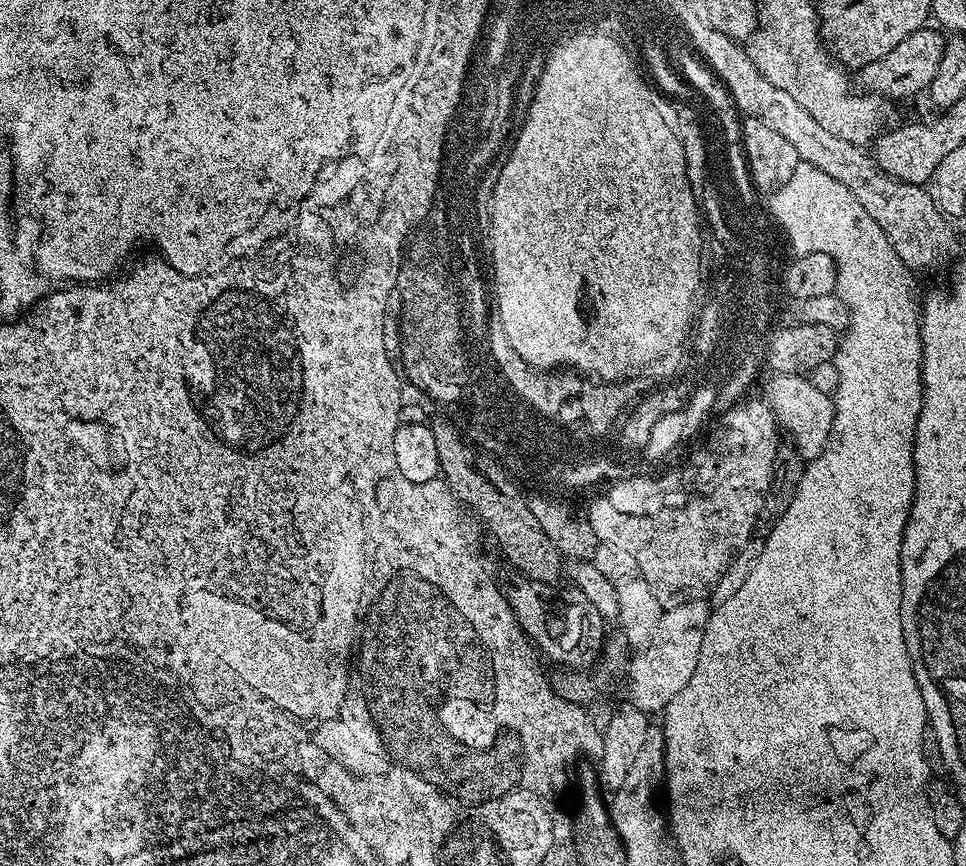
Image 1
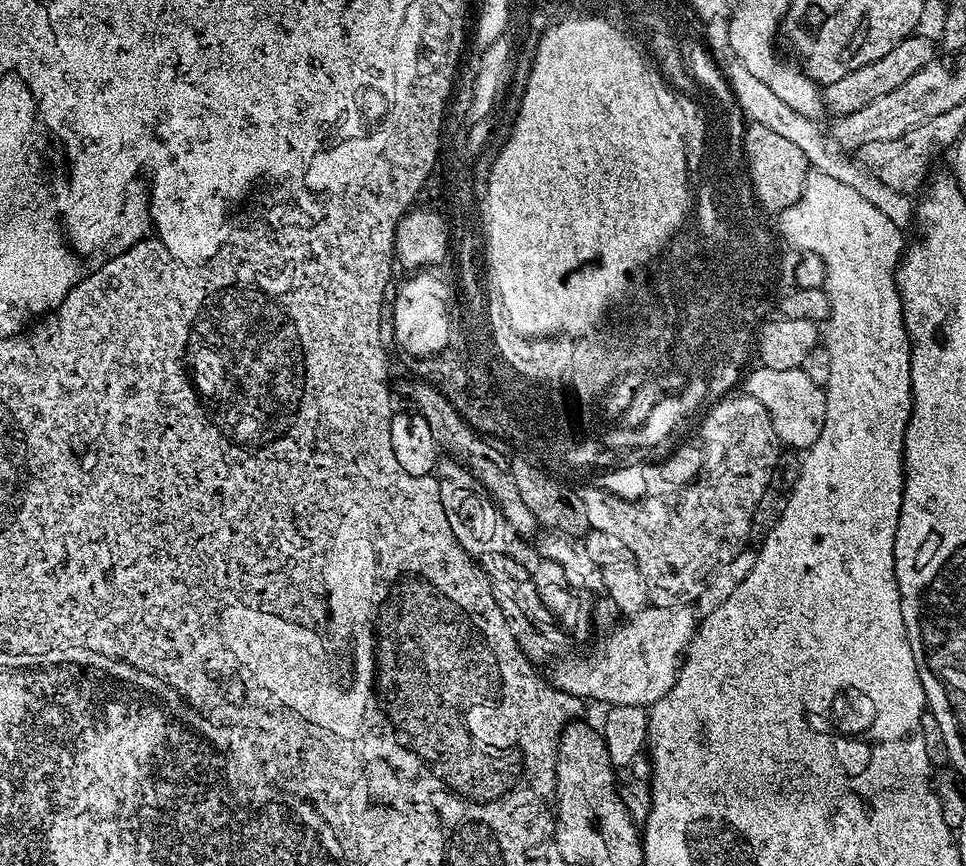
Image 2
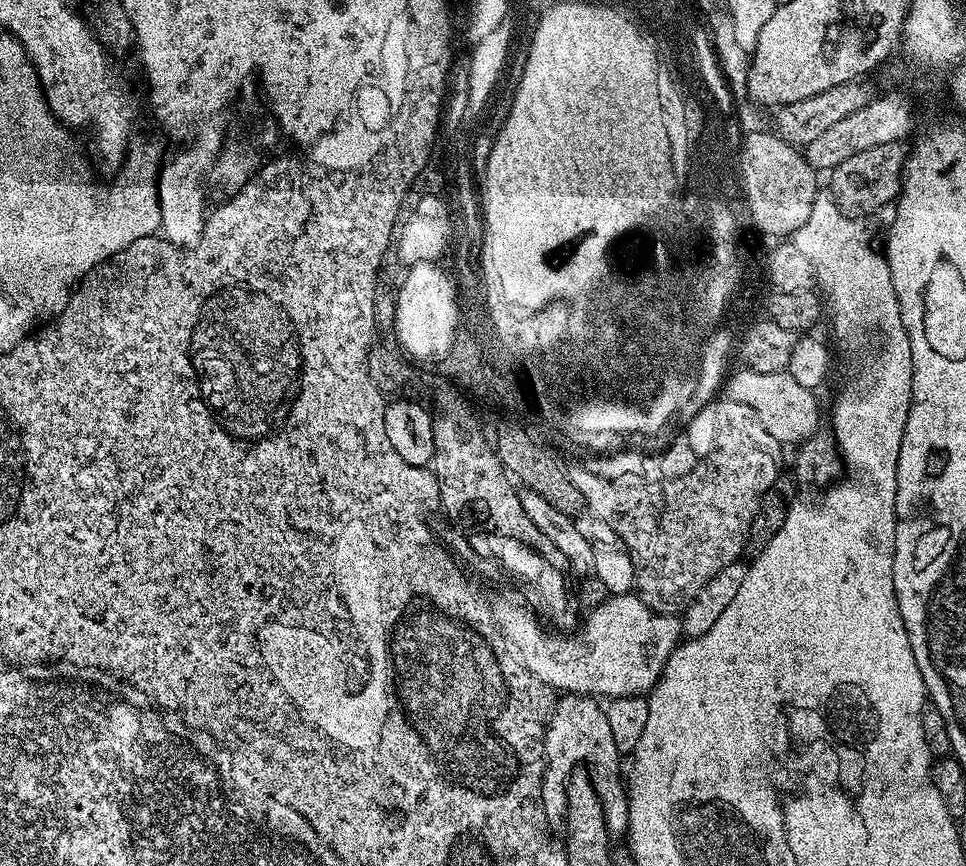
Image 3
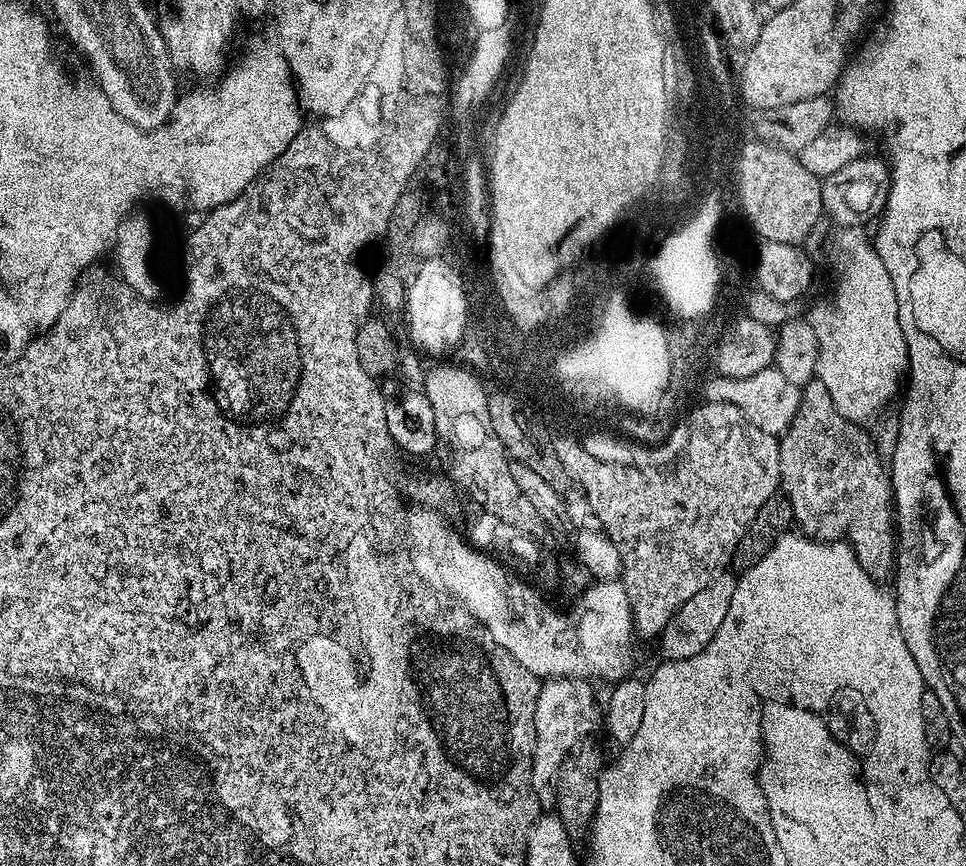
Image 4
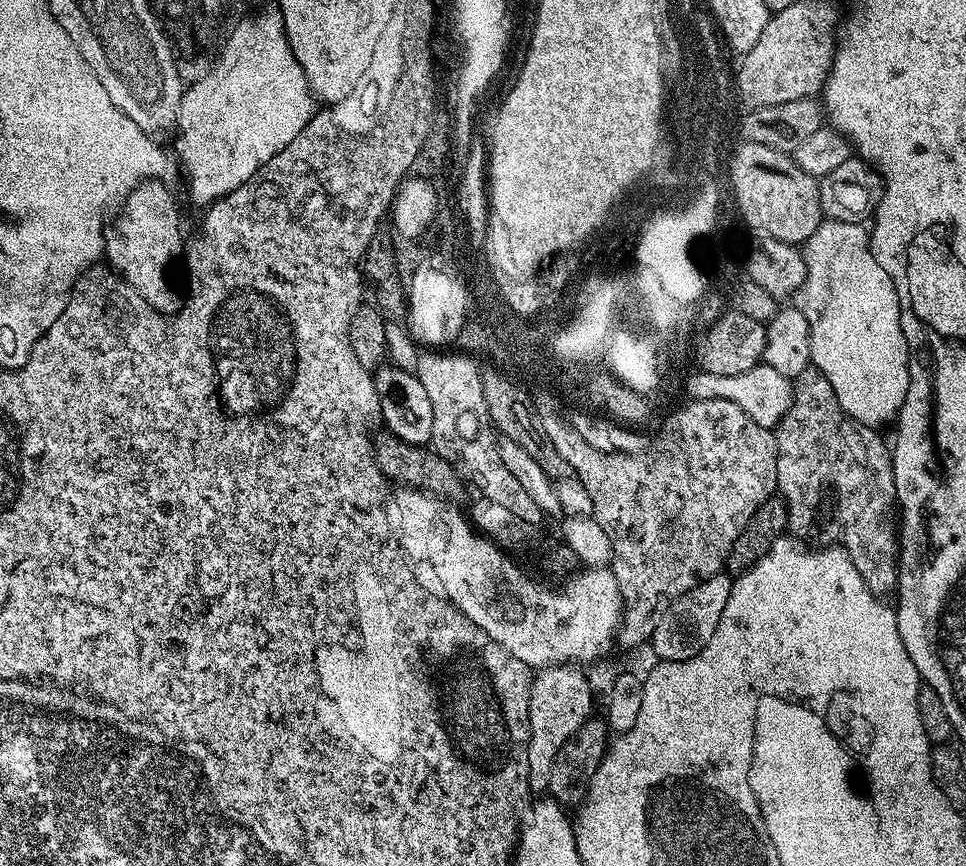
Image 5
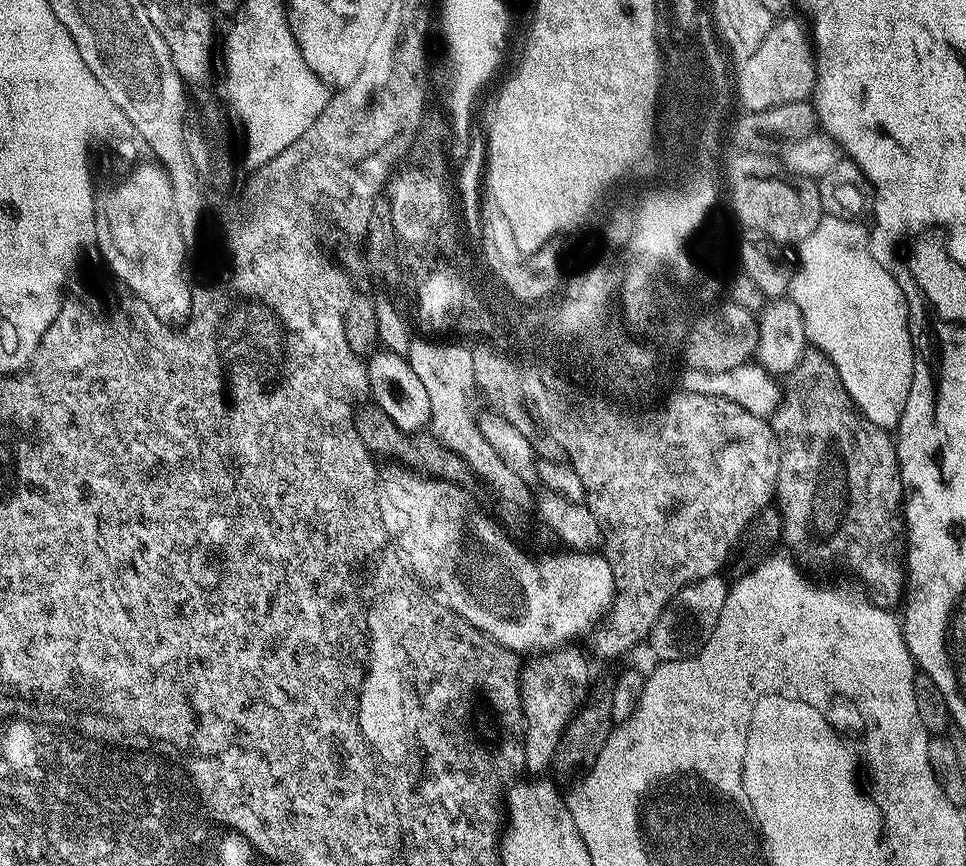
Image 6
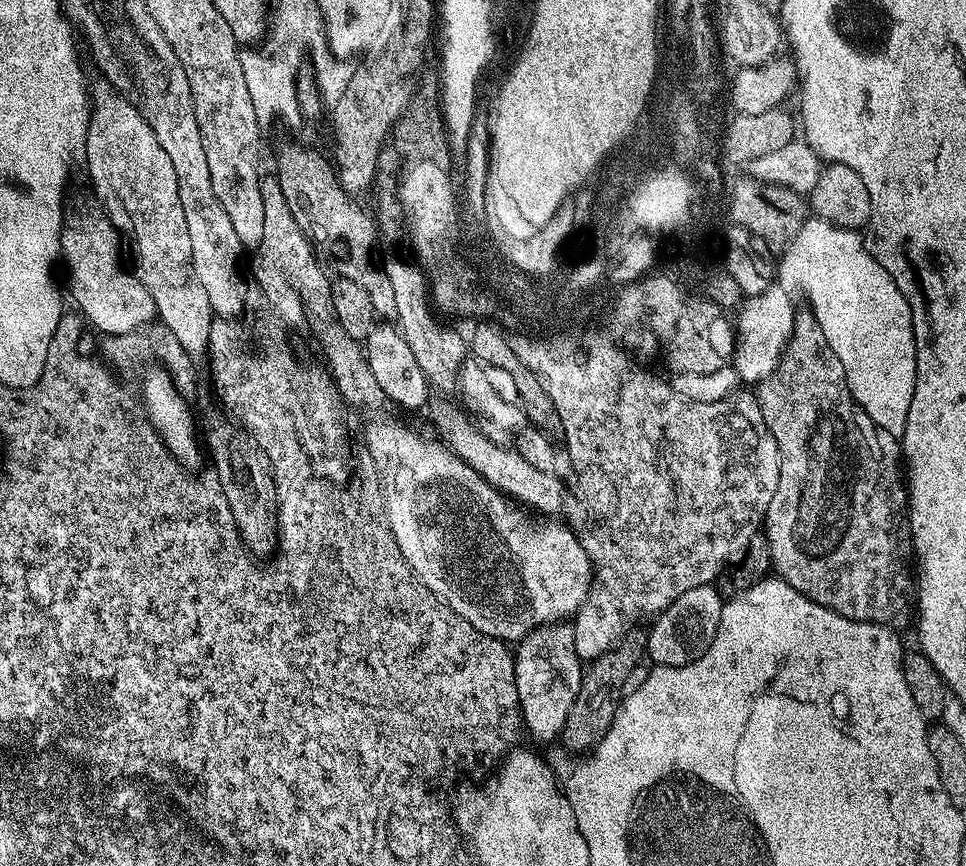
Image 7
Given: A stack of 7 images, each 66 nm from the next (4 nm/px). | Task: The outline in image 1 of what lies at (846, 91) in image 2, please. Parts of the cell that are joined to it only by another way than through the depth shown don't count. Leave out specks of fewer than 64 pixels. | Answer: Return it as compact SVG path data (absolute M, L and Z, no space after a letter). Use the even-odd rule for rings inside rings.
M925 26L914 30L914 34L902 38L902 42L898 42L898 46L890 50L890 54L885 54L884 57L877 58L875 62L859 68L854 76L855 83L857 80L861 84L859 87L865 93L881 97L885 101L904 100L915 92L922 91L923 93L930 88L932 79L938 74L945 41L945 33L935 27Z

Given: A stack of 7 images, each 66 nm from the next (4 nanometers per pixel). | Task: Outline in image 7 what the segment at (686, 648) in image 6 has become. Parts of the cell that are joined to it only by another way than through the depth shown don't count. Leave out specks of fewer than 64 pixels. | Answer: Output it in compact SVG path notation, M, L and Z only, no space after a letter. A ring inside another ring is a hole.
M712 584L698 586L694 590L686 590L686 594L682 594L682 598L675 600L665 612L660 613L651 621L652 629L649 627L646 632L648 638L647 659L652 659L651 663L656 666L674 666L675 668L694 662L708 649L710 642L714 642L714 634L718 630L718 622L722 618L723 609L724 600Z

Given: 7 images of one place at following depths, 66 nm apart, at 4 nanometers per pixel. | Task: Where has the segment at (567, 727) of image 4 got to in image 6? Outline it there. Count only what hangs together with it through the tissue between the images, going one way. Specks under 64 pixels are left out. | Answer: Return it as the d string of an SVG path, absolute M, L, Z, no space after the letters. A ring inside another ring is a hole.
M561 646L551 650L545 650L533 655L532 660L523 665L520 670L520 697L522 698L522 710L524 711L524 766L529 773L540 774L544 767L551 765L556 759L558 742L571 722L573 714L578 711L590 692L588 684L588 660L589 657L579 652L576 646Z

